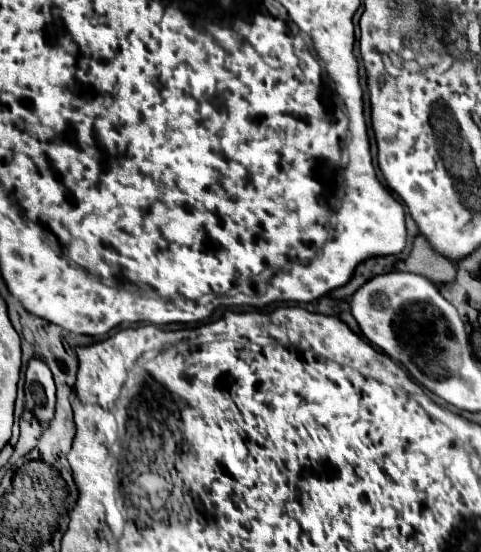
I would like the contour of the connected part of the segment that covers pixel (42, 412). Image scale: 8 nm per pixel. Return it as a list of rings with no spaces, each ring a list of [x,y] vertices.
[[[33,358],[27,366],[27,374],[25,374],[25,404],[27,408],[39,418],[39,422],[49,422],[53,418],[53,410],[55,410],[55,382],[53,382],[53,374],[47,366],[45,360],[41,358]]]

